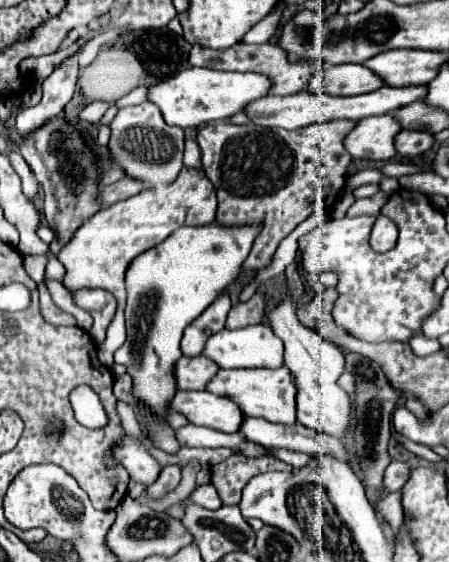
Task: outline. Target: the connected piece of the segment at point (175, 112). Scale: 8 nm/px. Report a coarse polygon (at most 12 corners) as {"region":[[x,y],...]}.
{"region":[[189,67],[149,87],[165,123],[227,121],[273,81]]}

